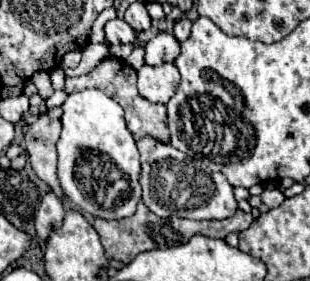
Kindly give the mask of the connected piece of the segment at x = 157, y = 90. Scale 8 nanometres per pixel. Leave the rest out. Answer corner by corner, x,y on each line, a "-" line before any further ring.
175,64
161,66
141,66
137,70
137,90
149,102
167,104
177,92
179,72

